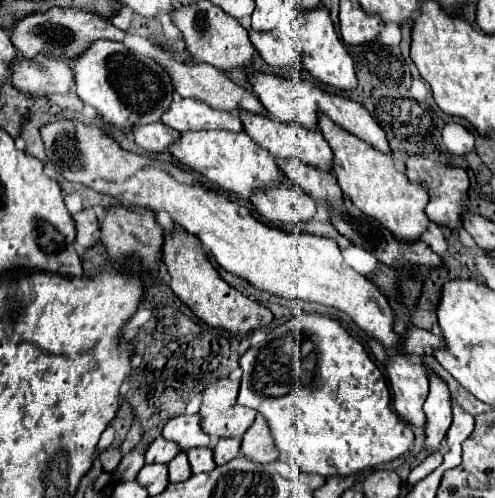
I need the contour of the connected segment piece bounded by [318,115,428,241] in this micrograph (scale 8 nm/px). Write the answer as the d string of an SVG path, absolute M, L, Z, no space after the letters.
M320 115L318 127L334 151L334 171L342 193L368 217L374 217L384 229L390 229L400 241L418 241L428 231L428 217L424 207L428 205L428 193L422 185L412 185L408 177L396 171L392 157L376 151L358 137L346 133L336 123Z

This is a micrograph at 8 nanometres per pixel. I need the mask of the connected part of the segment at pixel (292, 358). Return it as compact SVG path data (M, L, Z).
M296 315L288 323L278 325L262 343L250 347L240 357L240 367L244 373L238 405L264 415L278 449L278 461L288 463L294 471L348 477L406 455L414 443L412 427L390 407L382 371L372 363L362 343L326 315Z

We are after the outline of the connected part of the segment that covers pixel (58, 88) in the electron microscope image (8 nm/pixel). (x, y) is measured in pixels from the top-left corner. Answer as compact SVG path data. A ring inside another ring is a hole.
M40 55L32 61L18 57L12 67L10 83L34 99L48 95L68 95L74 85L74 71L58 57Z

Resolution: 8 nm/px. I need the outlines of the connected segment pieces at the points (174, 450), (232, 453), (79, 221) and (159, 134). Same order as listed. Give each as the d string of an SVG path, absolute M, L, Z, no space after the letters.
M156 437L146 449L146 463L168 463L178 453L180 453L178 445L166 441L164 437Z
M220 439L214 447L214 463L226 465L240 455L240 439Z
M84 209L80 213L74 215L74 221L76 221L76 243L84 249L90 249L92 245L96 245L96 235L100 231L100 223L98 223L98 217L94 213L94 209Z
M150 123L150 125L134 125L132 135L136 145L146 149L148 153L166 153L170 145L174 145L180 137L178 131L162 125L162 123Z

